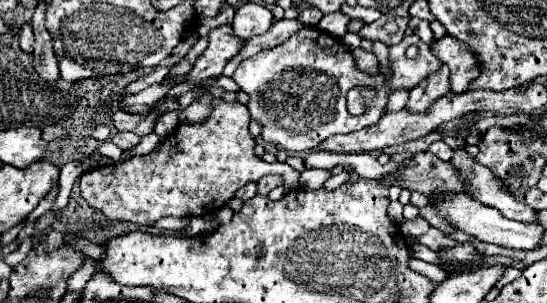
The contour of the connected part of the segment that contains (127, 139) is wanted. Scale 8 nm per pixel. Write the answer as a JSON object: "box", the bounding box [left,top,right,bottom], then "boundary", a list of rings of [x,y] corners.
{"box":[112,132,140,150],"boundary":[[[118,132],[118,134],[114,134],[114,136],[112,136],[112,142],[114,142],[118,148],[122,148],[122,150],[136,146],[136,144],[138,144],[138,140],[140,140],[140,136],[130,134],[130,132]]]}

